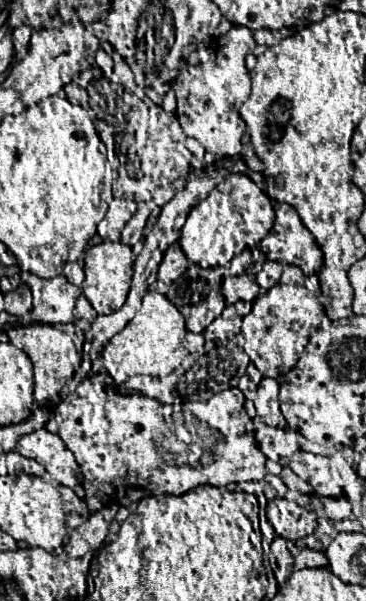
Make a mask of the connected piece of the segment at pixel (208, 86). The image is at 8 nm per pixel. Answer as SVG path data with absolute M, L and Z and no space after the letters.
M231 27L221 38L225 39L225 43L211 53L207 63L183 65L173 85L177 93L177 119L183 127L183 133L187 137L195 137L217 159L241 153L239 135L243 129L239 125L235 103L249 97L249 77L243 57L255 47L251 31L245 27Z

